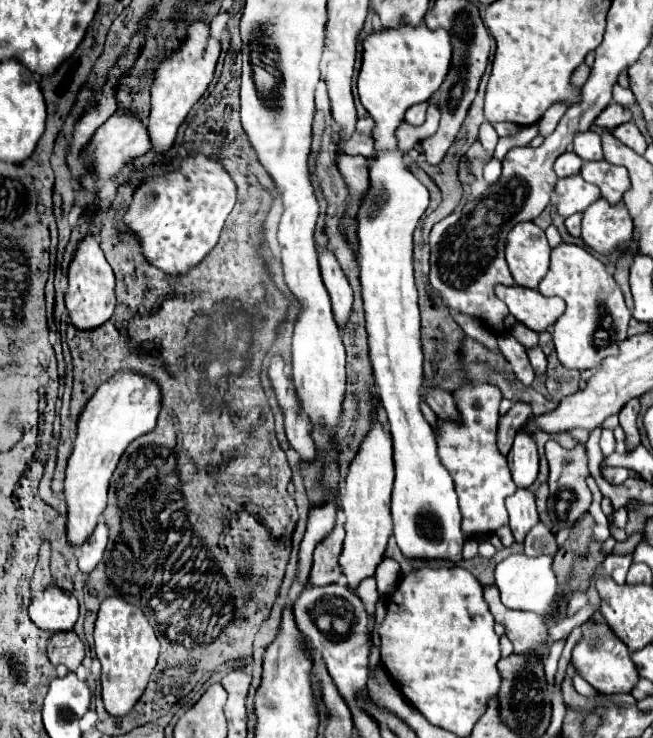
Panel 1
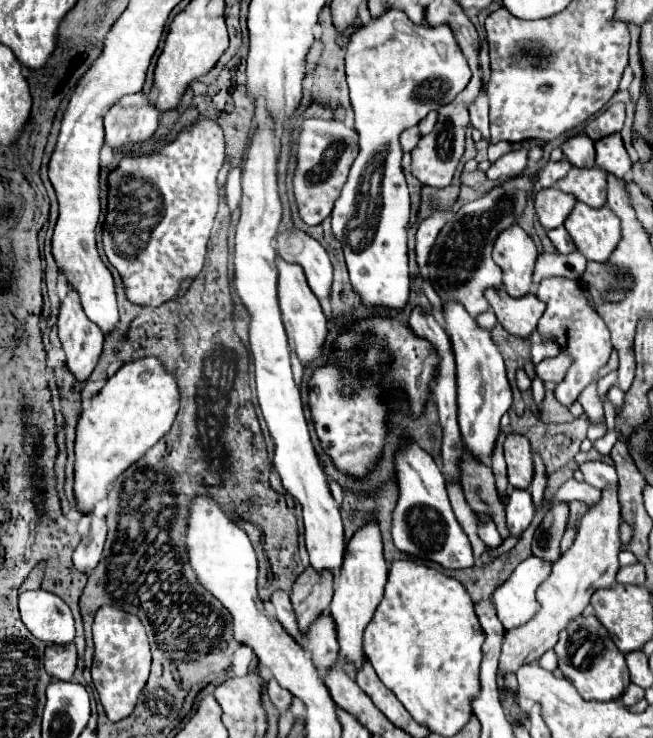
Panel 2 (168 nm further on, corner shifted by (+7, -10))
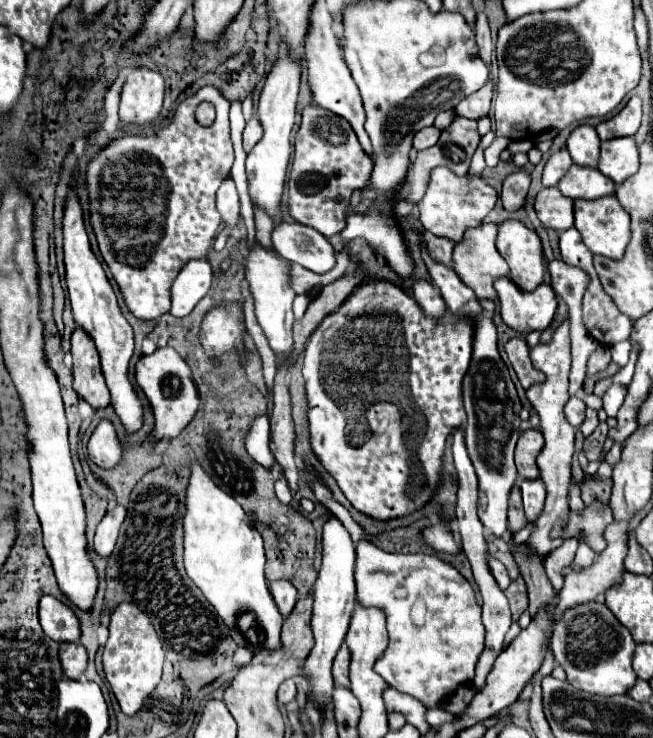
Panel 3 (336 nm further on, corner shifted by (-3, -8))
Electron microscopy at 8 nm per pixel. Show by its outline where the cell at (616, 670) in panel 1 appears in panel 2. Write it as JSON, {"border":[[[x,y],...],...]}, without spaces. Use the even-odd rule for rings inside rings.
{"border":[[[580,616],[578,620],[570,622],[570,626],[562,630],[554,652],[564,678],[576,684],[578,694],[586,700],[616,700],[630,684],[624,654],[616,648],[608,630],[598,622],[596,616]]]}

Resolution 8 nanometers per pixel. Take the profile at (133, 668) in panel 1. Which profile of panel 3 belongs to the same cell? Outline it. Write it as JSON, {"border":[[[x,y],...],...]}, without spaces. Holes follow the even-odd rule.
{"border":[[[120,604],[114,608],[110,616],[110,636],[102,652],[102,664],[106,680],[122,708],[124,714],[134,716],[144,700],[150,696],[150,692],[156,688],[162,676],[162,662],[164,662],[164,650],[162,642],[148,620],[148,616],[134,604]]]}

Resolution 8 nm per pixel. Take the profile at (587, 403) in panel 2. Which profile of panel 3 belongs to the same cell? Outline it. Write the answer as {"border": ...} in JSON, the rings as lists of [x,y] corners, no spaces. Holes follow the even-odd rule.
{"border":[[[602,344],[590,354],[588,358],[588,368],[586,368],[586,376],[592,376],[592,374],[598,374],[602,372],[608,364],[610,364],[610,348],[604,348]]]}

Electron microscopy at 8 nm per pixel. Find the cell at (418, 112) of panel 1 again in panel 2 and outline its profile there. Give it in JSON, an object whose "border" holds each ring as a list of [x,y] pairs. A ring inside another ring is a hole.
{"border":[[[412,126],[412,128],[408,128],[408,130],[404,130],[402,132],[402,136],[400,136],[400,144],[402,144],[402,148],[404,148],[404,152],[410,152],[410,150],[414,150],[414,146],[418,144],[418,140],[420,140],[420,130],[418,130],[418,126]]]}

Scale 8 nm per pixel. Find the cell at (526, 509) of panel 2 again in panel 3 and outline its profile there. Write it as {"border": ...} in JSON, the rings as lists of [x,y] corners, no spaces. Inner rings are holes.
{"border":[[[522,480],[520,488],[522,488],[522,498],[524,498],[524,514],[528,522],[534,522],[544,510],[544,496],[546,496],[544,484],[540,480],[534,480],[534,482]]]}

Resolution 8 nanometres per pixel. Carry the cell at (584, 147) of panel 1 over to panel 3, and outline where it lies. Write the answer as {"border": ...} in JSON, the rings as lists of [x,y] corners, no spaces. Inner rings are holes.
{"border":[[[582,124],[572,130],[568,138],[568,152],[578,166],[596,168],[600,160],[600,138],[594,130],[594,126]]]}

